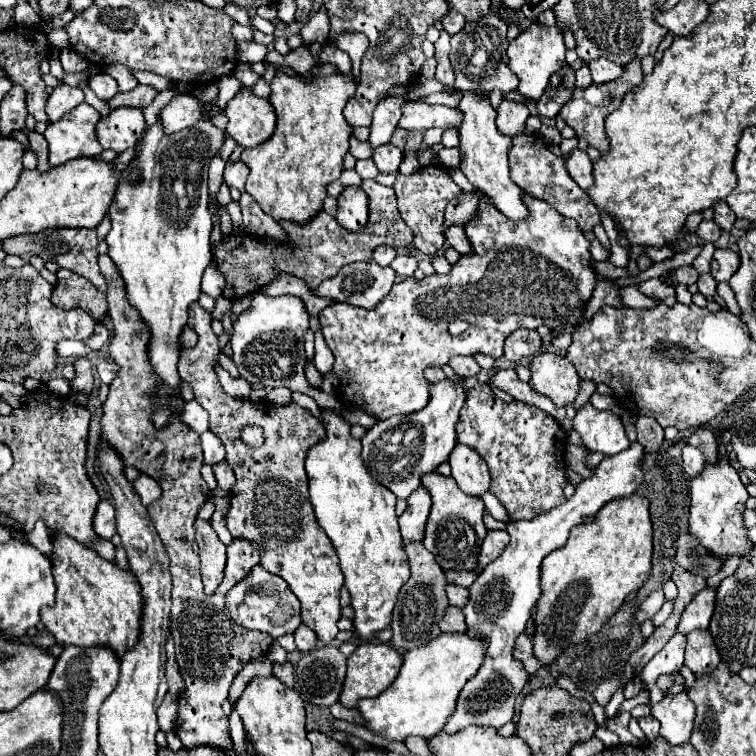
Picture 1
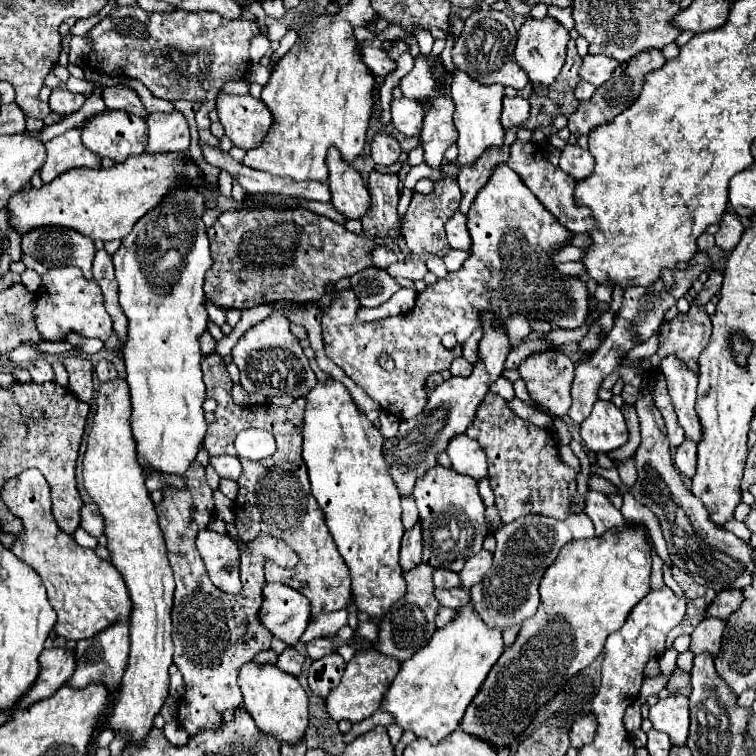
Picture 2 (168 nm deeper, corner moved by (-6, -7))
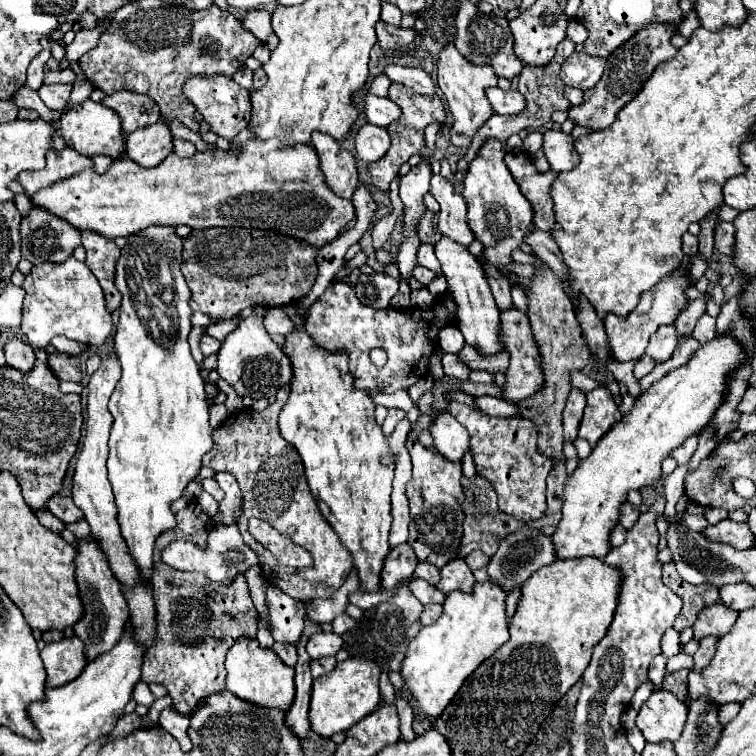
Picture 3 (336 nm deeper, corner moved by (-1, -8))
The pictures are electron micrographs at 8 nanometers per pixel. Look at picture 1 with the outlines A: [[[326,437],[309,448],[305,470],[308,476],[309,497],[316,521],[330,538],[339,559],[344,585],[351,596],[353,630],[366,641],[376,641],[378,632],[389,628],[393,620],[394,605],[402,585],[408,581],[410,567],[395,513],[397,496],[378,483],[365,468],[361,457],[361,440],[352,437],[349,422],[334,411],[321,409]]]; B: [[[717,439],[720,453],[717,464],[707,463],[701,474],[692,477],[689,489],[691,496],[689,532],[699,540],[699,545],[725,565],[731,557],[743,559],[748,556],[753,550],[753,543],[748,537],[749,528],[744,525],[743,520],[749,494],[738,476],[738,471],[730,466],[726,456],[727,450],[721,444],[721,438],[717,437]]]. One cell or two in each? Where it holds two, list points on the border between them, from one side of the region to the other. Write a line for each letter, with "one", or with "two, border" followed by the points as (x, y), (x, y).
A: one
B: one

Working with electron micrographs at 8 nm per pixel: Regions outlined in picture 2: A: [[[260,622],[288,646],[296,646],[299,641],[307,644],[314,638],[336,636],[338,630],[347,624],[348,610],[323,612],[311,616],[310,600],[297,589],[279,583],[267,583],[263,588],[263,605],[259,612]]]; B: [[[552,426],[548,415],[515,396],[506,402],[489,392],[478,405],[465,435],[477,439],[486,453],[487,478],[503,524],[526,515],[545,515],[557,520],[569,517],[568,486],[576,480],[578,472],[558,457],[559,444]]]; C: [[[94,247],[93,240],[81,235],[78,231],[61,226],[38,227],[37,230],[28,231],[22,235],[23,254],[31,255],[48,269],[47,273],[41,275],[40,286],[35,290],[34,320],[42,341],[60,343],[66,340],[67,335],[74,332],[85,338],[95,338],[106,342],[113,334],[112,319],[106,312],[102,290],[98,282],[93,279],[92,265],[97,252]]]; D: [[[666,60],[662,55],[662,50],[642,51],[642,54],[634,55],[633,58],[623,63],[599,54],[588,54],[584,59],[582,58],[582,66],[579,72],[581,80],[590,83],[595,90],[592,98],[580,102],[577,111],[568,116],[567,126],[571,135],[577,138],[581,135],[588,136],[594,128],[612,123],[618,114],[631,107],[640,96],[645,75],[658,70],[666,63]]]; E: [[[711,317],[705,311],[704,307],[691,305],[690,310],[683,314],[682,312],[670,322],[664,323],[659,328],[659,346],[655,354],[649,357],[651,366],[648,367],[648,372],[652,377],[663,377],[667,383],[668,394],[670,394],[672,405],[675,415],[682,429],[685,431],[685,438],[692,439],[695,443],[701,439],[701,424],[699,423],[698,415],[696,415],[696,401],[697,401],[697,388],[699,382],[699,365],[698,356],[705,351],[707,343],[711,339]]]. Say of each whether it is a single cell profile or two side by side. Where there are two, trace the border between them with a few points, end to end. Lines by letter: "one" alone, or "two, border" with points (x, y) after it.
A: two, border (311, 616), (305, 631), (299, 638), (300, 640)
B: two, border (507, 402), (507, 406), (516, 415), (537, 426), (551, 429)
C: two, border (48, 269), (57, 266), (74, 265), (86, 278), (92, 279)
D: two, border (619, 64), (613, 69), (611, 75), (595, 88)
E: two, border (698, 374), (688, 369), (670, 353), (658, 364), (662, 376)

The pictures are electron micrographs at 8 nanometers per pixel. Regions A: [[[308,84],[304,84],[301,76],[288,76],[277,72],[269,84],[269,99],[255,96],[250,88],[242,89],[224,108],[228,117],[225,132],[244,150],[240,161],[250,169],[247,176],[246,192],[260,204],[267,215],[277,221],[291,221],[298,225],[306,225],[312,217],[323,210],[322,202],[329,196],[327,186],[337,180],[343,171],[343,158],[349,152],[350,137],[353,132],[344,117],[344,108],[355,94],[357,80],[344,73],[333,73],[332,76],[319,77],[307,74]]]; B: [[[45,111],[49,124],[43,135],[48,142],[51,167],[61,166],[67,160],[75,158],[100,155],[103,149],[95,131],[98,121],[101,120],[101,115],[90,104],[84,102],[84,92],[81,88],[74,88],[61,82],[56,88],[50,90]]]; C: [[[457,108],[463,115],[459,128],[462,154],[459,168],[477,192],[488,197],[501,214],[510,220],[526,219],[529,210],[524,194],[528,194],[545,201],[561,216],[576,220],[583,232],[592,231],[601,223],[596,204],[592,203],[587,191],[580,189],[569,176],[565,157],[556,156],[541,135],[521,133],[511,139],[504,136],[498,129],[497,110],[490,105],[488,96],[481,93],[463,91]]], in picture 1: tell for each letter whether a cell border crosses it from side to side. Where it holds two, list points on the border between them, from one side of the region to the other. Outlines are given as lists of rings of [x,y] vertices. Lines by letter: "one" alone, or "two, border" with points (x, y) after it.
A: two, border (269, 99), (268, 101), (276, 116), (275, 129), (271, 136), (262, 143), (244, 149)
B: two, border (83, 101), (56, 121), (49, 123)
C: two, border (511, 138), (508, 153), (510, 176), (525, 193)

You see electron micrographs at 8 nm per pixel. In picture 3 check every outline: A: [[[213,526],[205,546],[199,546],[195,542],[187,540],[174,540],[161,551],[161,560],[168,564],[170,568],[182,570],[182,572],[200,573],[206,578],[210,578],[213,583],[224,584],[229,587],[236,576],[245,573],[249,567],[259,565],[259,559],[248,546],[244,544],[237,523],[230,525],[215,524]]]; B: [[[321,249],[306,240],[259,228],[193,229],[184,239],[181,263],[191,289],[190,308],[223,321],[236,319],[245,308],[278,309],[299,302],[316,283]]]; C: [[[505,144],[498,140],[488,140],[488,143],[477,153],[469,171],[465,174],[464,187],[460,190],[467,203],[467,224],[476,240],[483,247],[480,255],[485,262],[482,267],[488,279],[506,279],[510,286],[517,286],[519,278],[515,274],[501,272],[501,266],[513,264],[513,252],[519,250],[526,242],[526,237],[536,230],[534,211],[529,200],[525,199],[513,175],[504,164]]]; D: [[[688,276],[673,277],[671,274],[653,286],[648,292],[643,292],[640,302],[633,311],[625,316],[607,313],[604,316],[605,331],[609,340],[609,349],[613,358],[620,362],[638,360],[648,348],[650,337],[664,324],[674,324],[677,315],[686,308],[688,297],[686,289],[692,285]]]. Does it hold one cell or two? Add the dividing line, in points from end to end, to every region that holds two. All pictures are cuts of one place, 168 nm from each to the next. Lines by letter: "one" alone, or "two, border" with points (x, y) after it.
A: one
B: one
C: one
D: one

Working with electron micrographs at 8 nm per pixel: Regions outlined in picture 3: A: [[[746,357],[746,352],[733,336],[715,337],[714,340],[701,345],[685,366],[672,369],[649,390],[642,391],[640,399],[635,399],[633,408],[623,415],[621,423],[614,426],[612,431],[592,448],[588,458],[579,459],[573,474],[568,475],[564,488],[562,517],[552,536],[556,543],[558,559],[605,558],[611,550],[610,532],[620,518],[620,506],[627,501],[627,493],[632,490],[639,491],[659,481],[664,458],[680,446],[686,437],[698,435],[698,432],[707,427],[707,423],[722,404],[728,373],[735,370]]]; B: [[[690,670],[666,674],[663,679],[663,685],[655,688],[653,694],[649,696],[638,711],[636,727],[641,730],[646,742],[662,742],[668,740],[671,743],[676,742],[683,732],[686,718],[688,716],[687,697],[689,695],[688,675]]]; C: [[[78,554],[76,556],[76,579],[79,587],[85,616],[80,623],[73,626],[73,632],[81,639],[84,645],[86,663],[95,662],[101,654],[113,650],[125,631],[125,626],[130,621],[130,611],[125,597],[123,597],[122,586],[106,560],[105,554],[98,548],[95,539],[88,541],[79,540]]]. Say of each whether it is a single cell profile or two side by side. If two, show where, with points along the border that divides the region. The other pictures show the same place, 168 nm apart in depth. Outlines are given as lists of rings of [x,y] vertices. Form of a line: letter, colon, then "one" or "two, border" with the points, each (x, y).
A: one
B: two, border (661, 688), (667, 689), (686, 702)
C: one

